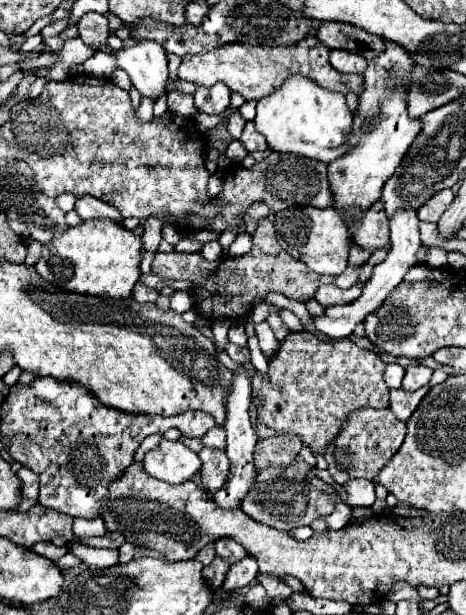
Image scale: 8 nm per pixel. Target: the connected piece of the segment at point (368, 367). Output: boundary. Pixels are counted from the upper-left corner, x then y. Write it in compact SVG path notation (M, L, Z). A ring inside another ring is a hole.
M308 331L292 333L280 345L278 353L272 359L268 359L268 371L264 375L260 371L254 373L252 401L256 405L258 421L270 429L276 429L278 433L284 433L284 431L296 433L304 443L312 447L314 453L322 453L326 443L336 437L340 423L356 407L388 407L390 389L382 379L384 369L386 369L386 363L380 359L378 353L360 349L348 337L322 341Z

